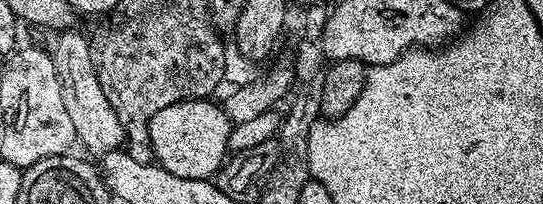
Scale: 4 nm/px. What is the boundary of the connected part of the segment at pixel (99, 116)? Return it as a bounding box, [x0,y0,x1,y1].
[53,29,125,157]

